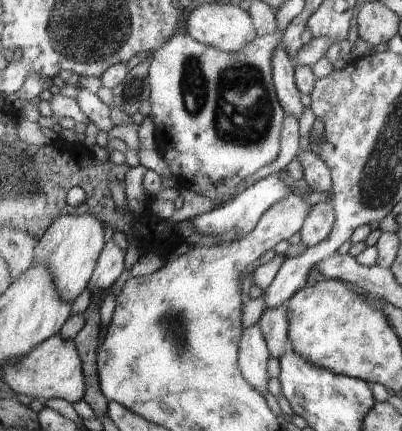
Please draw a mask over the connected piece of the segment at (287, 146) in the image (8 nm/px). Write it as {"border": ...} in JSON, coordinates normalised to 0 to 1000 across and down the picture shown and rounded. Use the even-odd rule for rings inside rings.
{"border":[[[711,269],[699,297],[697,355],[689,369],[667,385],[657,385],[614,415],[597,422],[582,443],[582,452],[597,452],[607,439],[624,434],[632,425],[672,406],[709,394],[711,383],[741,360],[744,341],[744,278],[736,271]]]}

